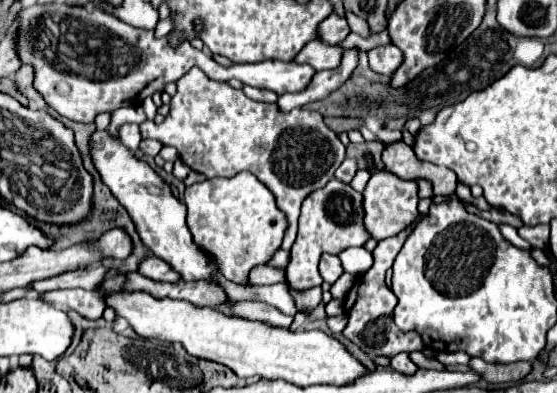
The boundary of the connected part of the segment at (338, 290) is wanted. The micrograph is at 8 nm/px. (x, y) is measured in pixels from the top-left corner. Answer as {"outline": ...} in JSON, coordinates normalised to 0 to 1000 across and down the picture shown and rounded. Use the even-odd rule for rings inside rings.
{"outline":[[[619,692],[619,697],[594,728],[594,748],[598,748],[598,758],[616,763],[616,758],[623,753],[623,743],[634,733],[634,723],[637,723],[637,702]]]}

